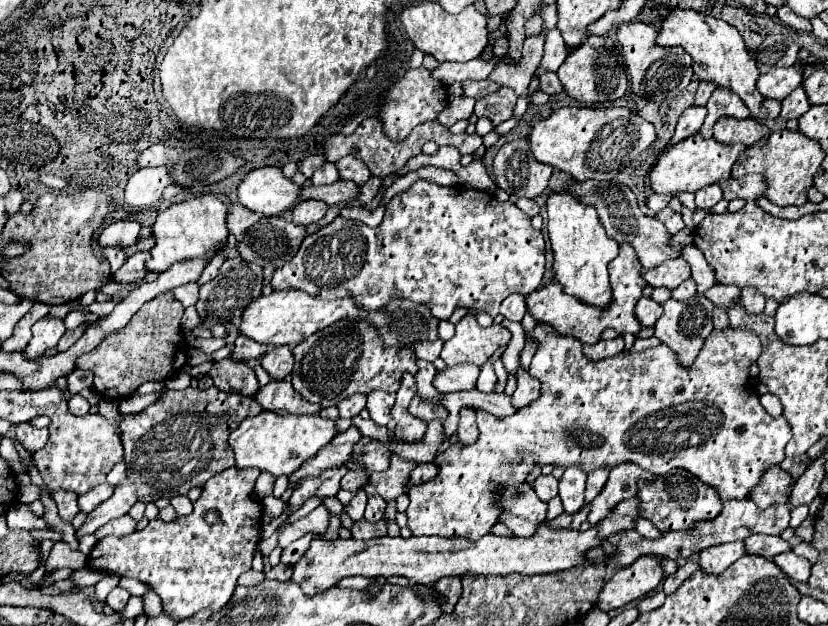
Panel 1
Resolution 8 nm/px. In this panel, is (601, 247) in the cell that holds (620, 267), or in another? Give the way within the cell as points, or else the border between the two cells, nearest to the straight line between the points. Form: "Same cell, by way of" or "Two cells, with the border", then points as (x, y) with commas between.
Two cells, with the border (572, 296), (576, 296), (585, 304), (599, 308), (607, 307), (612, 302), (608, 265), (611, 260), (618, 256), (620, 245)

